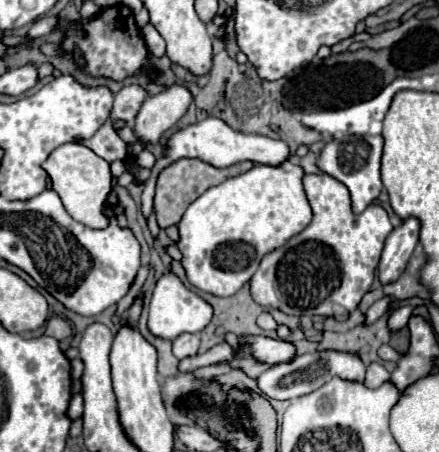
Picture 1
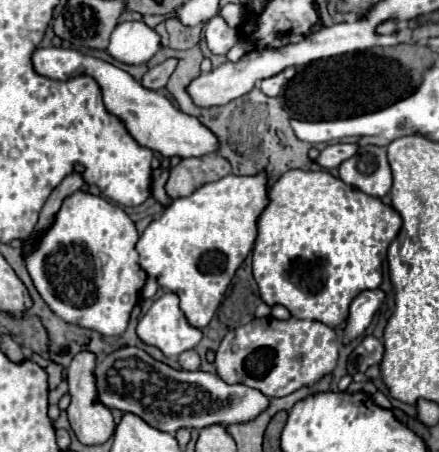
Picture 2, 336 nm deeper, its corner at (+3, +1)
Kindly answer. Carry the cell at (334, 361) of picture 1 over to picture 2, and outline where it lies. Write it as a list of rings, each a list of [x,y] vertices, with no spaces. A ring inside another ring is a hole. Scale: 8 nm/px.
[[[121,347],[107,355],[95,369],[97,375],[97,389],[99,389],[99,401],[107,405],[109,409],[119,409],[123,413],[135,413],[149,425],[153,425],[159,431],[167,433],[177,433],[183,427],[189,429],[205,429],[209,425],[237,425],[237,423],[249,423],[257,419],[267,407],[269,407],[269,397],[263,395],[261,391],[247,387],[243,383],[229,385],[219,375],[207,373],[207,371],[183,371],[183,369],[173,369],[157,359],[153,359],[149,353],[137,347]]]

